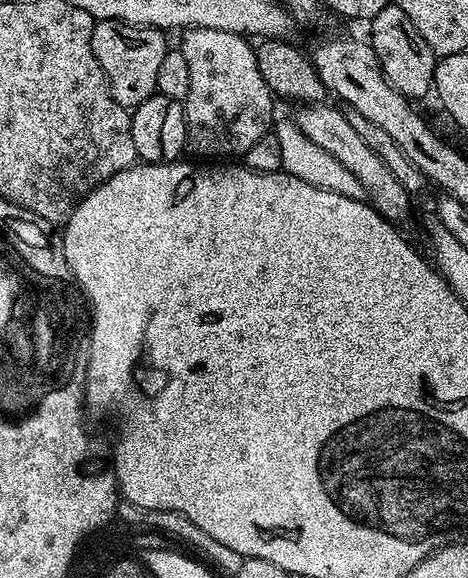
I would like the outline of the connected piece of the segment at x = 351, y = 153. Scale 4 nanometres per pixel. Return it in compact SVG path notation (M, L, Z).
M300 105L296 109L299 111L293 114L297 128L301 128L301 132L305 132L305 136L309 136L313 144L321 144L325 152L337 156L337 160L341 160L341 164L345 164L345 168L349 168L349 172L353 172L357 180L361 180L361 184L367 189L370 205L375 207L382 218L396 224L402 223L402 218L411 210L412 195L401 186L401 180L397 180L397 176L393 176L393 172L385 168L385 160L381 160L381 156L377 156L377 152L373 152L373 148L365 144L365 140L353 129L353 124L349 124L346 113L338 105L335 105L336 107L327 105Z

